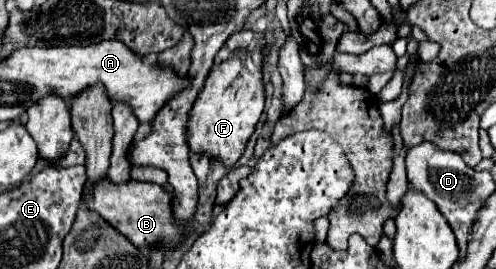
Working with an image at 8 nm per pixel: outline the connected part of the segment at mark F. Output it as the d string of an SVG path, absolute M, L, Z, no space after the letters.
M250 54L232 56L214 68L204 88L200 90L190 116L188 116L188 144L196 156L206 154L210 160L218 160L224 168L234 168L242 158L250 136L264 110L264 86L260 68L252 64Z

